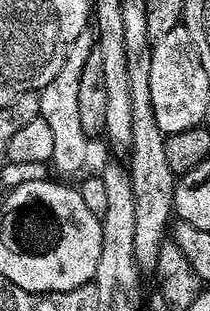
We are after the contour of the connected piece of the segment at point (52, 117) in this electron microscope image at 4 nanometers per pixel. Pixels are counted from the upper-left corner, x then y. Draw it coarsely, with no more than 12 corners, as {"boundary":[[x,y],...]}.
{"boundary":[[86,27],[39,91],[55,135],[52,168],[80,174],[91,138],[79,123],[79,74],[95,48]]}

